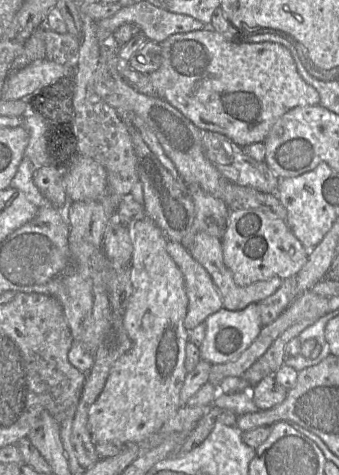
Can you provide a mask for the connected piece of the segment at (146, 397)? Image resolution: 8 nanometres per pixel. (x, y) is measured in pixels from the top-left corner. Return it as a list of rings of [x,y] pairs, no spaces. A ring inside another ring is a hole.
[[[131,220],[130,235],[133,252],[129,268],[133,291],[122,314],[122,321],[132,347],[114,362],[101,393],[89,409],[88,428],[94,444],[136,444],[159,431],[181,407],[180,391],[187,374],[185,358],[189,331],[184,327],[184,319],[188,297],[183,274],[167,252],[167,237],[152,220]]]

